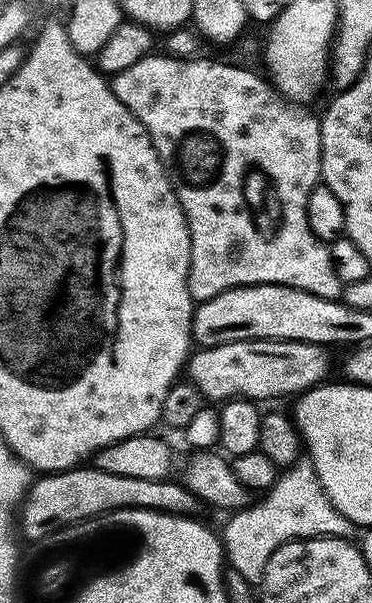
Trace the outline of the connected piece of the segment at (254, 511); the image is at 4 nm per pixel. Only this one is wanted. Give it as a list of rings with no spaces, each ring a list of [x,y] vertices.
[[[300,459],[288,469],[283,469],[274,478],[271,489],[244,509],[231,512],[230,522],[220,529],[220,540],[229,568],[244,574],[262,578],[268,559],[284,543],[301,541],[312,537],[353,538],[356,526],[341,514],[325,493],[317,471],[309,459]]]

